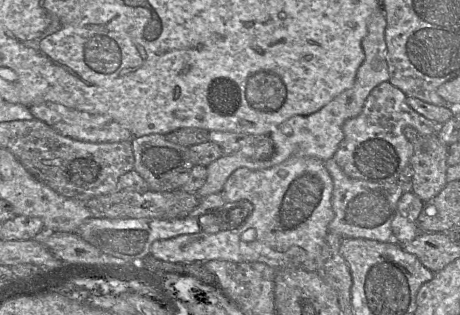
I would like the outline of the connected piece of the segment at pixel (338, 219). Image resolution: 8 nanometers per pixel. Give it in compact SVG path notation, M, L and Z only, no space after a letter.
M335 159L324 162L333 180L332 209L334 218L329 223L328 231L343 238L362 238L379 242L394 240L391 222L395 216L399 199L409 186L400 180L393 183L376 183L348 177L338 166Z

